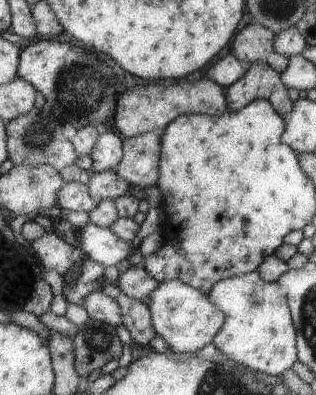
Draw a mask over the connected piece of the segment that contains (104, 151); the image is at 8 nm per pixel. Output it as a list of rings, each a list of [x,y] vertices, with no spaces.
[[[103,129],[90,155],[95,172],[115,170],[123,157],[121,137],[110,129]]]

